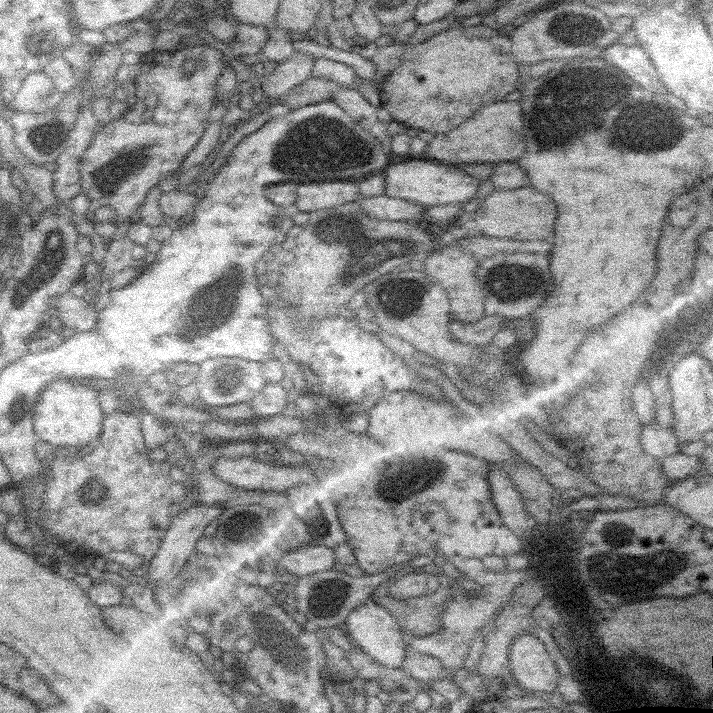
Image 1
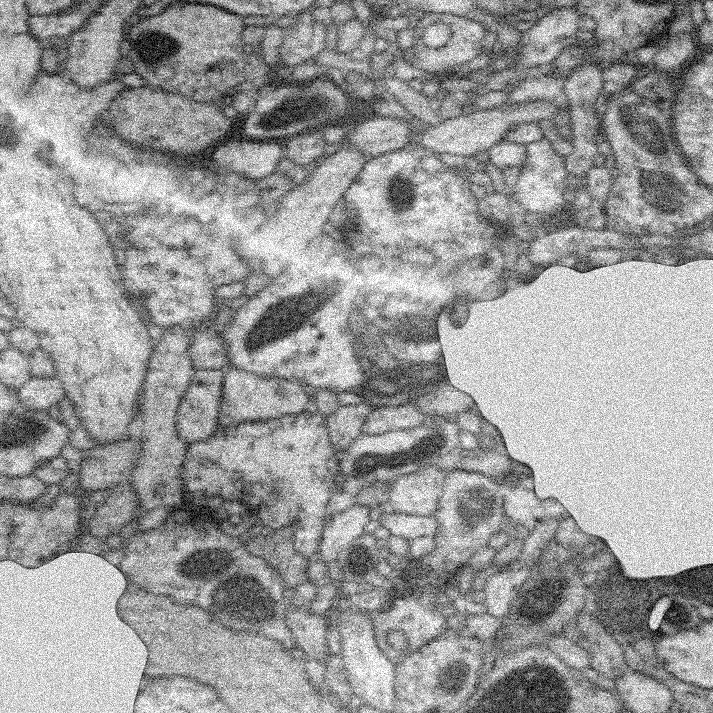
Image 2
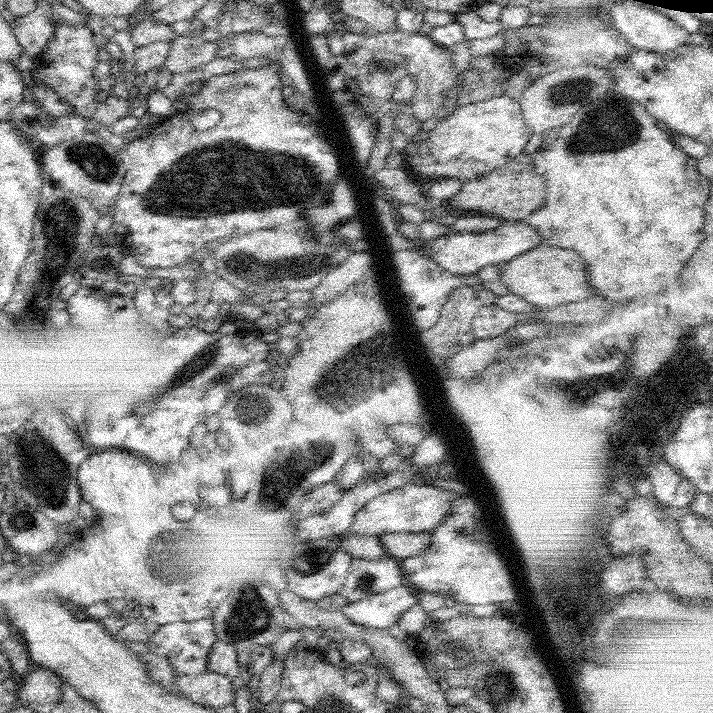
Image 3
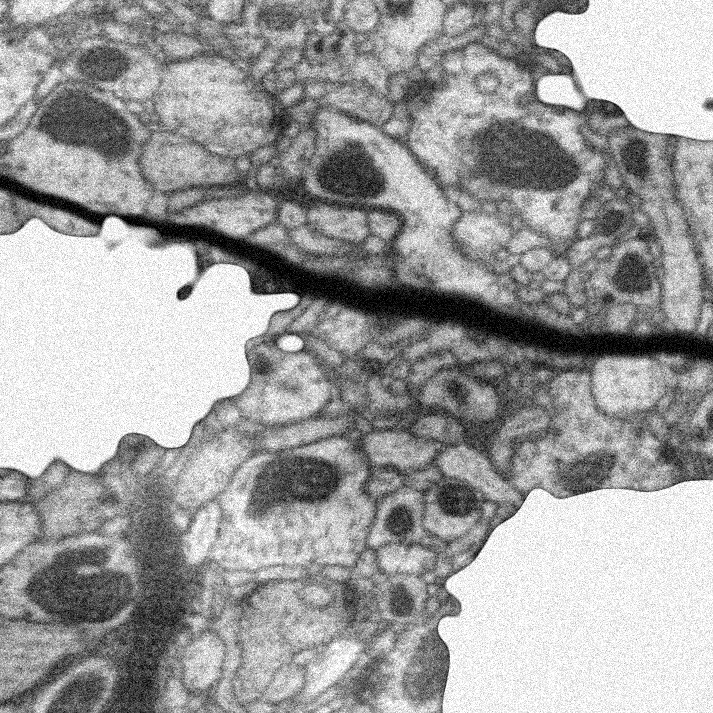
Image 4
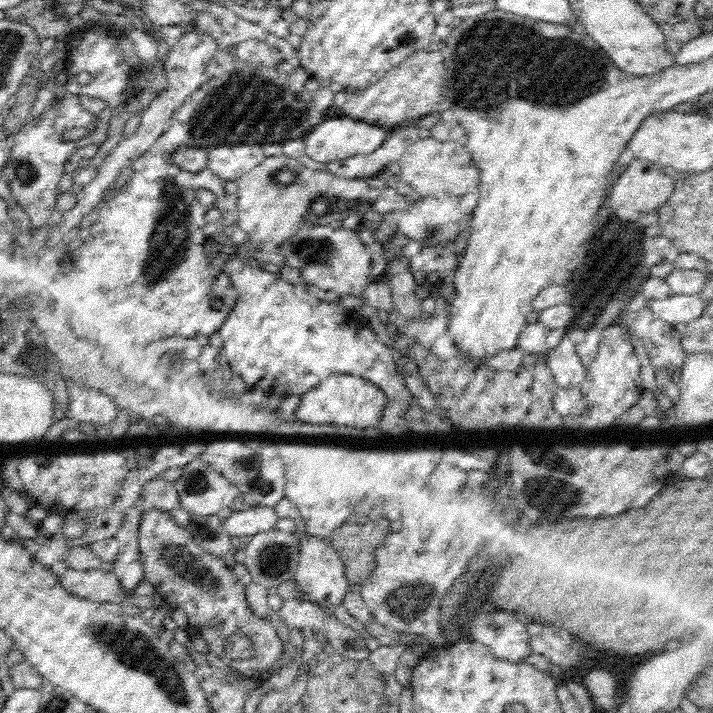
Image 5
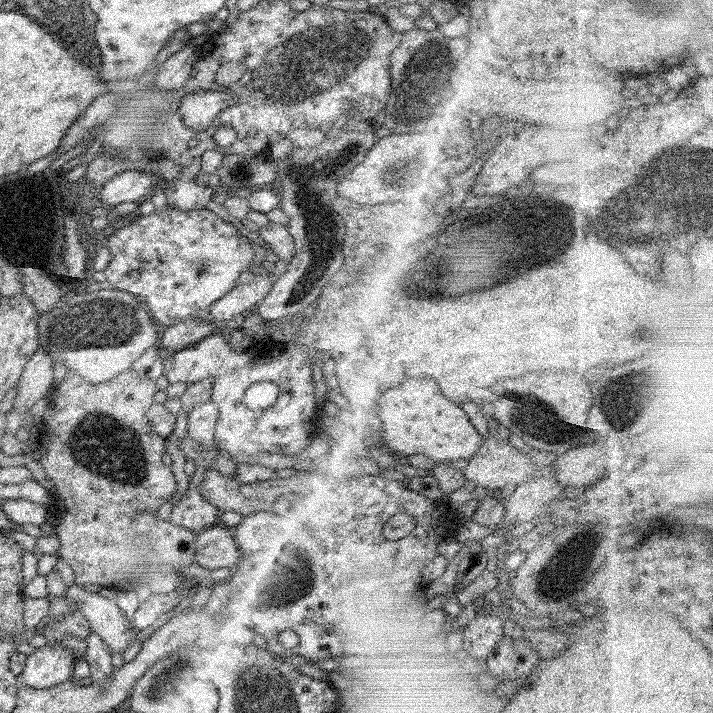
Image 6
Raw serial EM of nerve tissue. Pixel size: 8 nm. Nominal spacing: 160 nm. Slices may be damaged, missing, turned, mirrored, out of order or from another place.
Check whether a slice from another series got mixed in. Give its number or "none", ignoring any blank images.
6

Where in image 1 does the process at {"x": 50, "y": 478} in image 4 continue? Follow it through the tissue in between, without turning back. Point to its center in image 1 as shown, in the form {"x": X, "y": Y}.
{"x": 660, "y": 443}

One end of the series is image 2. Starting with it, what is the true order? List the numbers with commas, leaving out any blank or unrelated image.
2, 5, 1, 4, 3

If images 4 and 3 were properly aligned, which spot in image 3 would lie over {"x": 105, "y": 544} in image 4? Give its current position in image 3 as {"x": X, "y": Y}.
{"x": 626, "y": 590}

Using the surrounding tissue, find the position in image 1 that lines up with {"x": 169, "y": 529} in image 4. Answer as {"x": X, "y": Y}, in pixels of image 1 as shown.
{"x": 551, "y": 516}

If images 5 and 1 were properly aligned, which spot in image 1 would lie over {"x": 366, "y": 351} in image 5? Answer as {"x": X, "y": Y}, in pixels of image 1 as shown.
{"x": 427, "y": 384}

